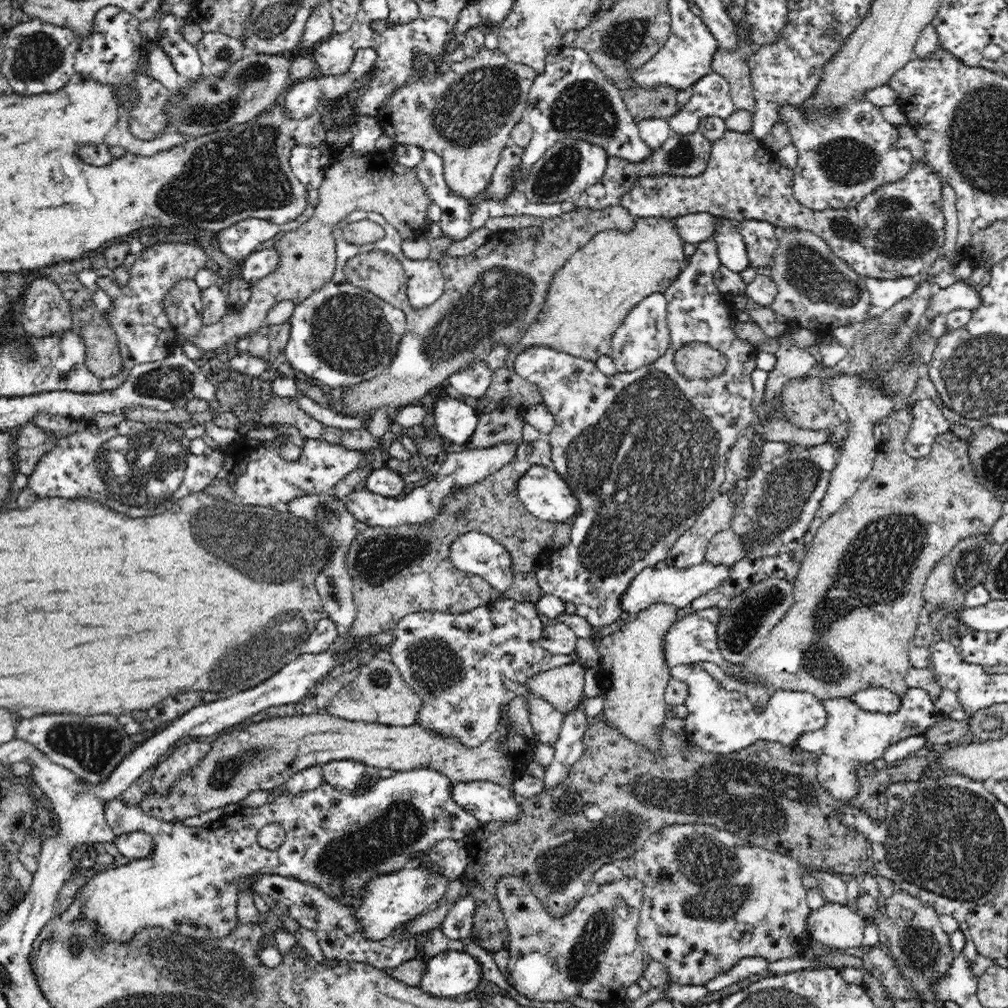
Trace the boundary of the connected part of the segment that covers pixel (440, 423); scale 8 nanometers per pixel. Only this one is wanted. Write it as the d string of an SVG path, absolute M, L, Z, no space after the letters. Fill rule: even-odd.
M442 392L433 402L436 435L450 447L463 447L474 434L479 415L463 398Z

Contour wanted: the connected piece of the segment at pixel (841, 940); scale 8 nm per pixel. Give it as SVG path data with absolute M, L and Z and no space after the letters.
M826 902L823 907L810 912L809 935L812 940L841 949L862 945L862 934L869 917L848 907L848 904Z

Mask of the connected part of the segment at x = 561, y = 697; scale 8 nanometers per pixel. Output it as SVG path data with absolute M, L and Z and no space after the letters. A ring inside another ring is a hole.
M574 663L534 674L526 680L530 693L548 701L557 712L566 716L584 694L584 666Z

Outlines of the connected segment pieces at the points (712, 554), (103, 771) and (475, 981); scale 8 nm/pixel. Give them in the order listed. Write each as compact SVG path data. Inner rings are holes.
M723 528L710 538L706 546L704 561L713 565L732 567L742 555L745 555L745 552L743 552L741 540L730 529Z
M46 713L19 719L16 724L16 739L33 744L46 753L50 760L92 784L106 782L106 778L118 764L134 750L130 735L122 729L117 716L110 713L85 717L80 714Z
M448 950L430 957L430 960L426 963L426 972L424 972L418 986L427 996L456 999L460 994L472 992L480 984L482 978L482 967L480 967L478 961L474 960L472 955Z

